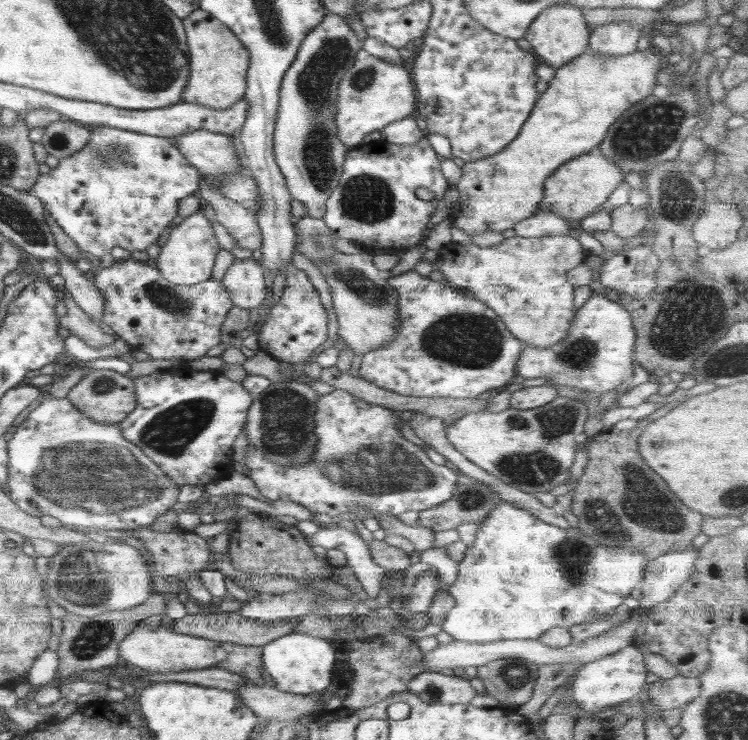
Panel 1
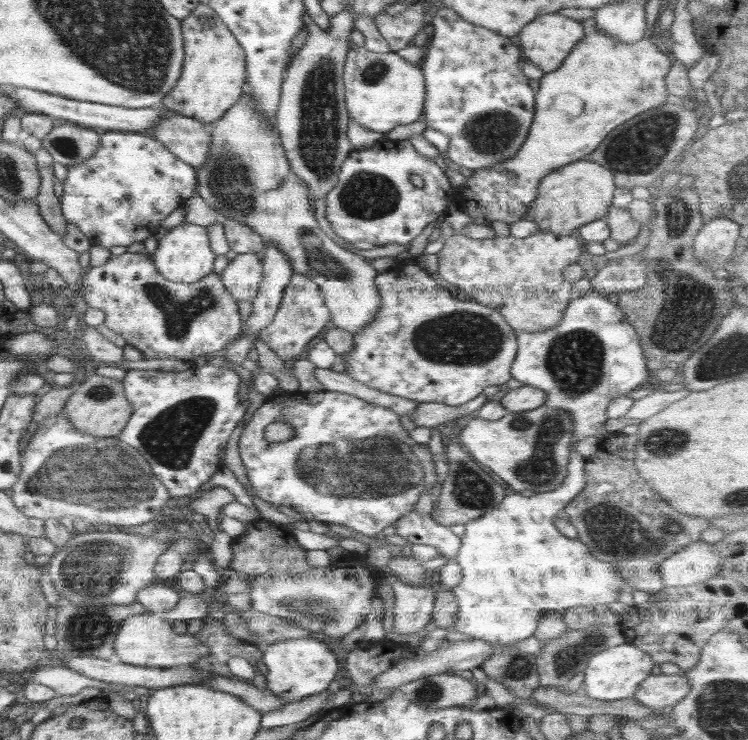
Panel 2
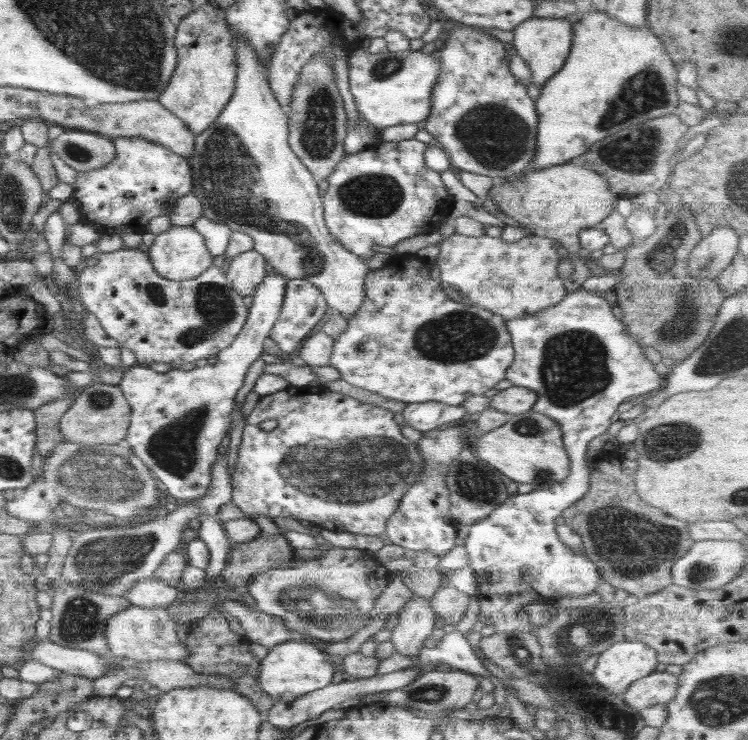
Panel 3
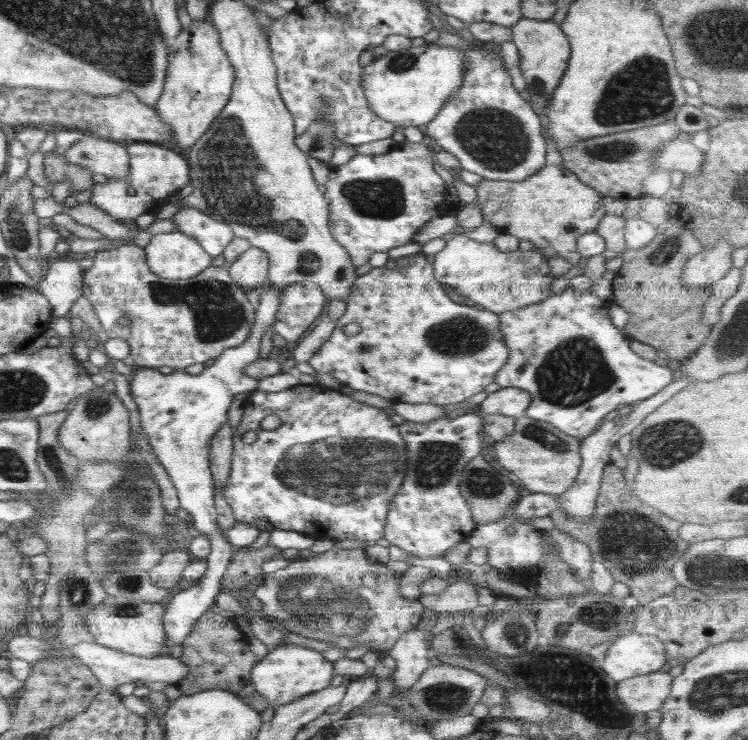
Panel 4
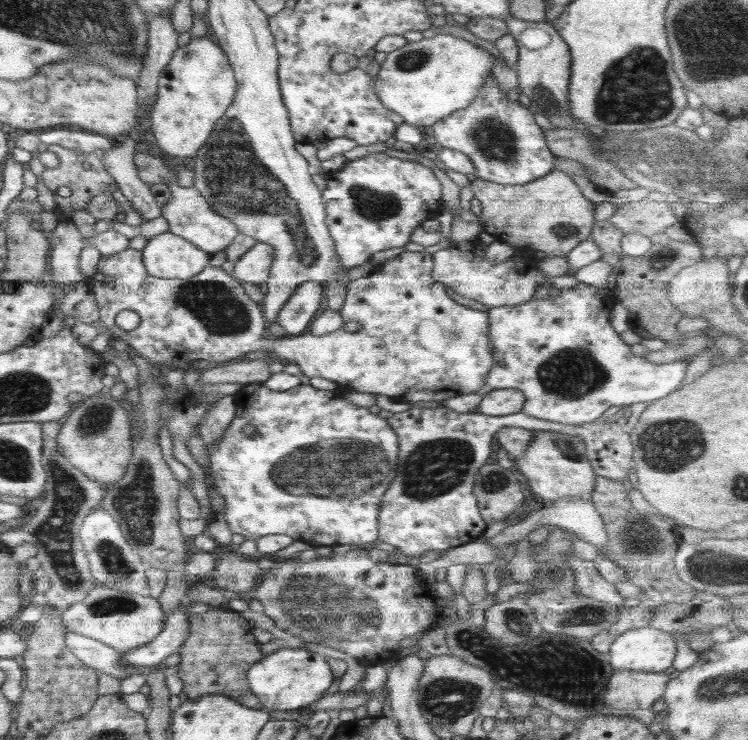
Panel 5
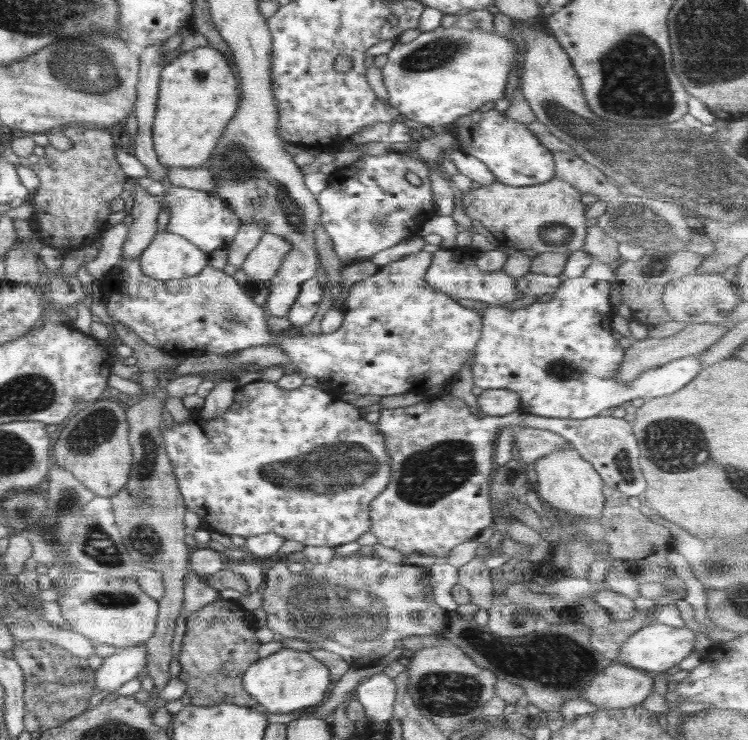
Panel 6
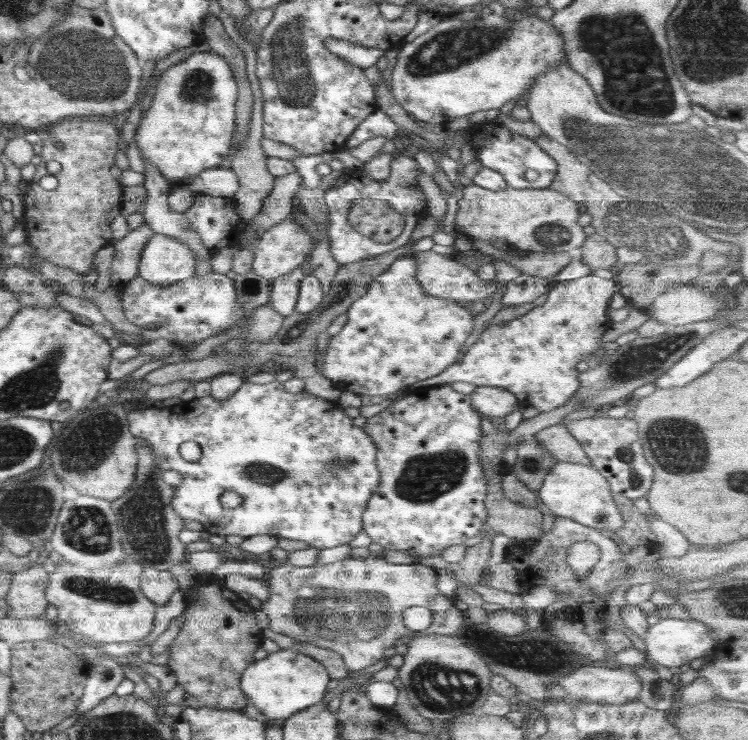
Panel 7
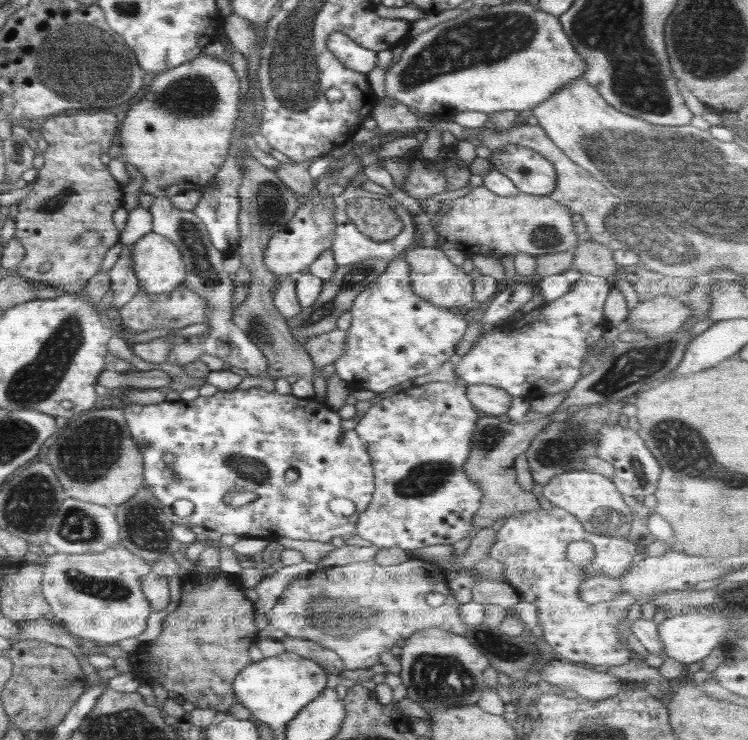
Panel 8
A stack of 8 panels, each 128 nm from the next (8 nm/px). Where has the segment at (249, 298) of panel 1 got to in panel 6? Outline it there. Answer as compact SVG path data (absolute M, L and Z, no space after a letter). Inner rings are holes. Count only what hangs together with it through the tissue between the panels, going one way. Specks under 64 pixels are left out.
M264 233L254 250L246 257L240 270L257 280L270 281L278 270L286 255L292 250L292 243L284 237Z

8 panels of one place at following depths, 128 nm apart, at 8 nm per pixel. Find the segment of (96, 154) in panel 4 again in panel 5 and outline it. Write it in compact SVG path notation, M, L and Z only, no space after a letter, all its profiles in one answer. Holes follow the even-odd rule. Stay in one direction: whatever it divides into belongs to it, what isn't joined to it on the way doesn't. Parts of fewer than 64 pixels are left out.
M128 135L112 149L104 152L102 164L114 178L122 194L132 203L134 211L142 217L143 223L161 216L161 203L154 199L151 189L140 180L135 167L135 135Z

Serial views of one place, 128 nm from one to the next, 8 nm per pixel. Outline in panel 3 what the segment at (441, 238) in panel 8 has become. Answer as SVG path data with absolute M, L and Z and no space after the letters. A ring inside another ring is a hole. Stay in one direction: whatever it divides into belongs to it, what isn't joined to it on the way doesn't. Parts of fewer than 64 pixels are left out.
M571 163L529 172L520 182L499 180L487 192L498 210L528 229L529 235L548 237L570 252L574 273L563 280L566 292L582 289L582 284L592 275L584 260L577 254L580 250L579 232L602 223L614 210L617 196L609 191L610 183L605 175Z

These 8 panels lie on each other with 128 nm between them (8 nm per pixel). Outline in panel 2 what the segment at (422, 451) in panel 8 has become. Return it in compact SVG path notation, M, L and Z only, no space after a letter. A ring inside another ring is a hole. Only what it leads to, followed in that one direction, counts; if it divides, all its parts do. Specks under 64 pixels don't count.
M414 508L396 522L395 540L410 546L428 544L434 546L440 555L455 558L461 545L461 537L454 535L448 527L438 524L430 514L421 514Z

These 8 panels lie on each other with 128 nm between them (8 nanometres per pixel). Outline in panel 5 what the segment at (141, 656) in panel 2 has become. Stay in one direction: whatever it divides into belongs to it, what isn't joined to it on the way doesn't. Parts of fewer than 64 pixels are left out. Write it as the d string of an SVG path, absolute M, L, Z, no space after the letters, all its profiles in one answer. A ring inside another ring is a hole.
M100 584L92 587L80 602L71 604L62 613L62 623L68 632L93 638L121 654L152 642L160 635L164 622L164 611L154 597L122 592Z

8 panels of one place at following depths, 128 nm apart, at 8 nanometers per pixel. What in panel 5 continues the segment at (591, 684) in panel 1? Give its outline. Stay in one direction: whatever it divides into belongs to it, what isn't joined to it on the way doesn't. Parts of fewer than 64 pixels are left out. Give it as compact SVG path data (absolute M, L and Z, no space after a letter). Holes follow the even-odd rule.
M641 627L614 639L608 662L614 671L662 672L673 666L676 651L677 644L672 634Z

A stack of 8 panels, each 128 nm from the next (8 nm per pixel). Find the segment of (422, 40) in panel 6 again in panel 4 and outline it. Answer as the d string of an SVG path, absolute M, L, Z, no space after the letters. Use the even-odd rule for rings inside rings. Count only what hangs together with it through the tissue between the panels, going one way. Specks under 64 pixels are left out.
M424 43L399 51L387 51L362 69L361 85L370 108L398 127L423 127L462 86L465 54L453 47Z

